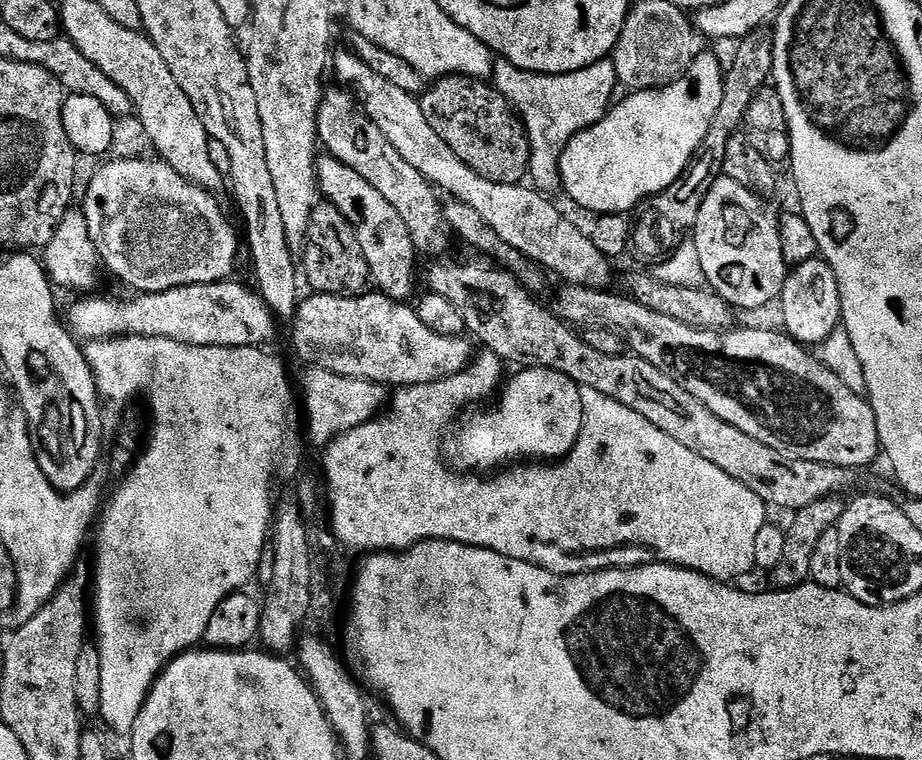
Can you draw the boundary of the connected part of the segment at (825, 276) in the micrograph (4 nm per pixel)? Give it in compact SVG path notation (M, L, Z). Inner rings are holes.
M815 258L816 260L804 260L800 265L793 267L788 273L784 288L778 297L778 305L780 304L780 312L784 315L783 331L791 336L798 344L805 346L813 346L812 344L820 344L823 340L828 340L832 336L832 331L837 331L840 319L840 287L838 286L838 278L836 277L835 267L829 261L823 258Z

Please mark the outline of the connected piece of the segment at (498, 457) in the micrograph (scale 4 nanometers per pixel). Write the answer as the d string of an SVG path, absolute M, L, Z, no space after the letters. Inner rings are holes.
M524 368L512 381L502 388L504 397L493 412L480 412L456 436L456 456L468 470L496 470L509 462L520 462L523 456L532 462L556 462L571 452L580 438L580 430L586 415L586 404L582 392L576 389L577 381L565 379L564 384L552 384L548 388L548 380L557 379L558 373L553 368Z

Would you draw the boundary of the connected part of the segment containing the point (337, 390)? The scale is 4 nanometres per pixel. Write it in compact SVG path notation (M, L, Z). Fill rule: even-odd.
M315 366L307 371L304 376L304 396L312 403L312 409L308 412L308 432L316 440L331 441L341 432L362 426L365 420L375 420L390 396L389 389L383 384L339 376ZM320 424L324 424L324 428L320 428Z

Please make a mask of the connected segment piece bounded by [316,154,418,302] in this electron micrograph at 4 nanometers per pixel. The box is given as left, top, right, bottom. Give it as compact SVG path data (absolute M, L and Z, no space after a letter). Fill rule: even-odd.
M327 154L321 155L316 161L316 182L320 185L321 197L327 203L334 205L352 223L352 229L356 231L356 241L368 263L371 279L375 285L377 282L380 286L379 291L390 297L391 300L407 301L409 299L407 296L416 288L418 249L412 240L406 222L402 222L402 214L398 214L398 210L394 210L394 206L390 206L390 202L386 202L386 198L382 198L382 194L378 194L378 190L374 190L374 186L370 186L370 182L366 182L366 178L362 178L362 174L350 170L350 166L338 162Z

